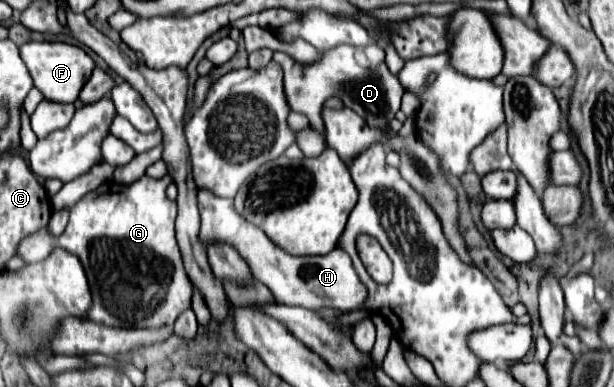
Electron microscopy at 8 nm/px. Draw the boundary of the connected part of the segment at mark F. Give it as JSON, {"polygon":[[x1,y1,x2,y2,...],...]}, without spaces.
{"polygon":[[27,42,21,48,21,58,33,78,33,86,51,102,75,102,83,84,89,80,95,62,83,48,65,42]]}

